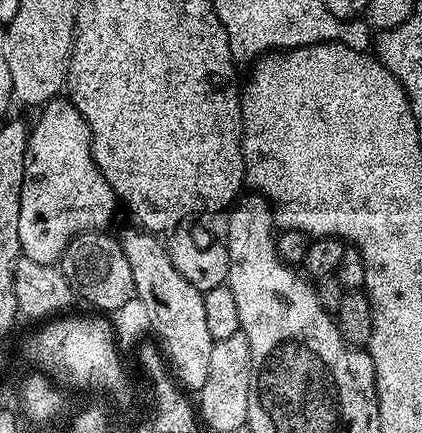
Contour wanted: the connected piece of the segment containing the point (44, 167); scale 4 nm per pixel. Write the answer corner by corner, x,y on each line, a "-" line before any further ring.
58,96
45,103
37,123
32,123
29,131
29,147
25,153
25,179
21,189
21,211
19,212
19,232
21,233
21,252
24,257
35,258
39,264
48,266
60,263
61,253
72,238
82,232
93,232
105,228
113,218
115,195
111,184
99,172
93,159
93,142
87,120
72,101

